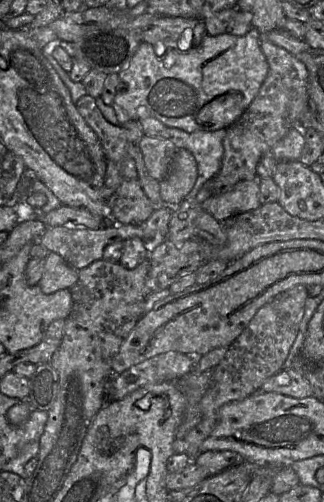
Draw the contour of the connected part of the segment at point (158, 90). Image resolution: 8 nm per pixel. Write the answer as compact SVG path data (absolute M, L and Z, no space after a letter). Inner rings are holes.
M255 27L243 36L207 34L198 46L188 51L166 49L162 56L157 55L154 45L142 42L129 65L118 73L121 82L113 106L122 109L129 120L154 117L168 127L188 133L227 129L252 103L268 71L269 64L260 46L260 33Z

